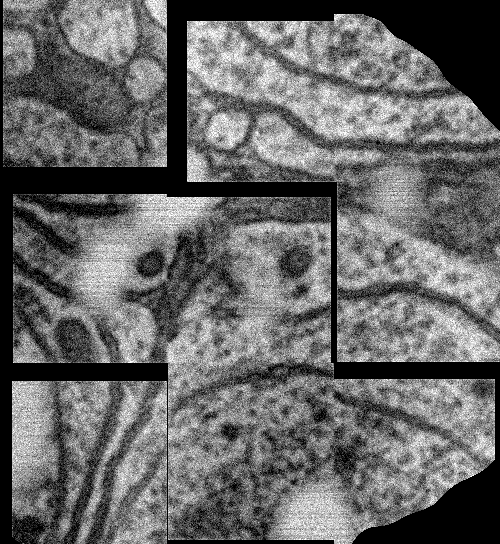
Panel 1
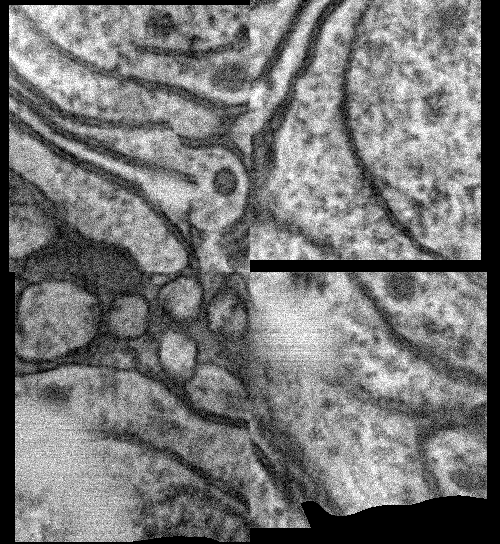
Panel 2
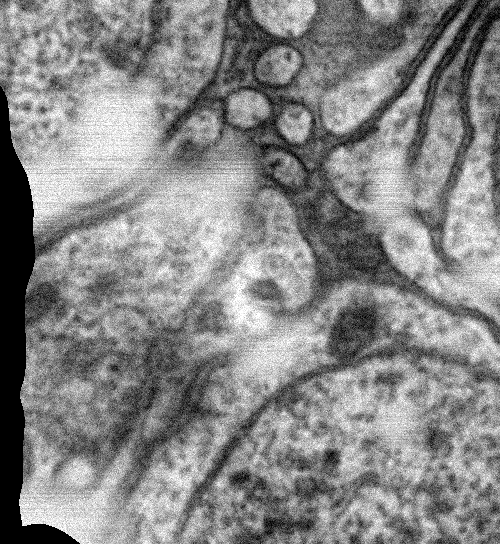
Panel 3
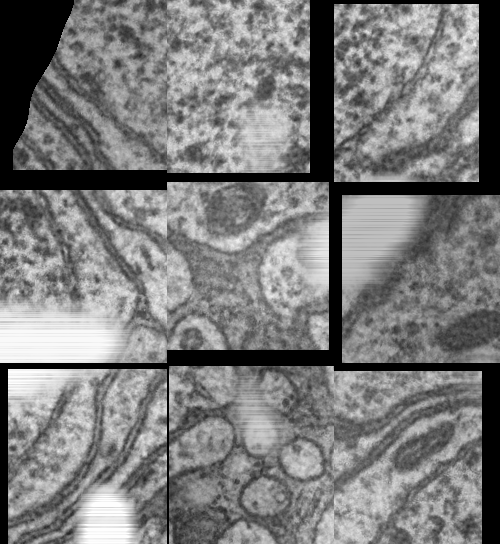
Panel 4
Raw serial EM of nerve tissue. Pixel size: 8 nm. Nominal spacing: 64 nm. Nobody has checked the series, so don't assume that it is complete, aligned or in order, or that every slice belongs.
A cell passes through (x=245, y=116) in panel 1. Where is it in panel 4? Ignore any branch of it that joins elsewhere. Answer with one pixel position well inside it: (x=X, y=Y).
(x=301, y=460)

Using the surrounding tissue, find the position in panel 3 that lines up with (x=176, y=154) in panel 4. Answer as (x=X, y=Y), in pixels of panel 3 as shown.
(x=406, y=378)

